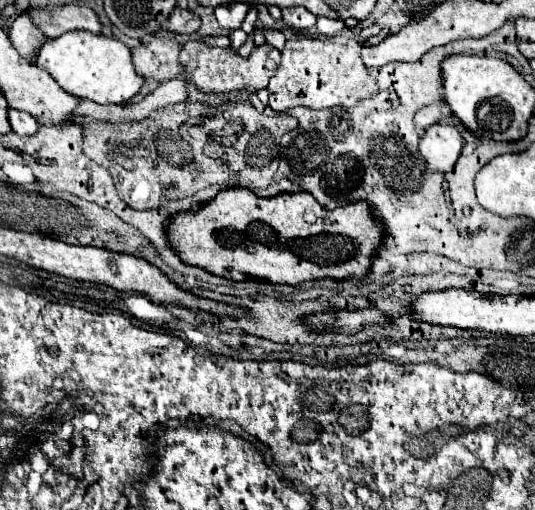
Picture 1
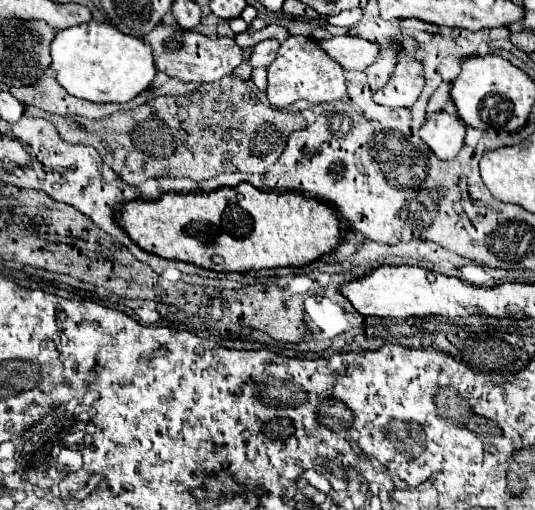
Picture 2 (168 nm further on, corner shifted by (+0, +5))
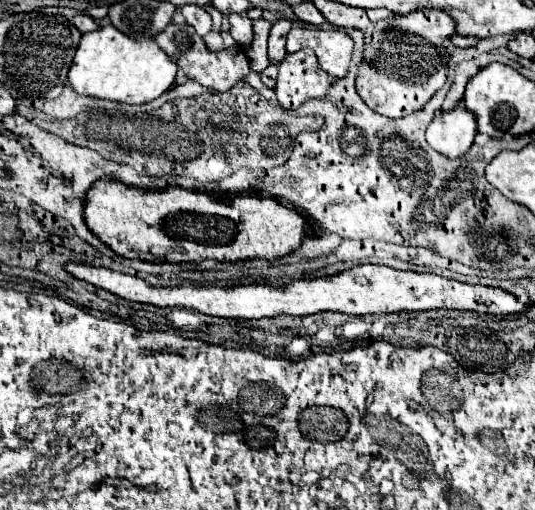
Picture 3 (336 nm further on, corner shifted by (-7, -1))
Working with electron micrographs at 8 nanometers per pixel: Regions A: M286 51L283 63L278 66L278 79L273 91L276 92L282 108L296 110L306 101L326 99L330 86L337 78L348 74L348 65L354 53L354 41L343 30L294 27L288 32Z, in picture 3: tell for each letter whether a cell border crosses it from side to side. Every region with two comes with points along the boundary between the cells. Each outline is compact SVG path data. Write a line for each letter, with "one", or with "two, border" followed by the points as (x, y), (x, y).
A: two, border (287, 54), (300, 48), (309, 48), (315, 54), (318, 64), (327, 73), (336, 78)

